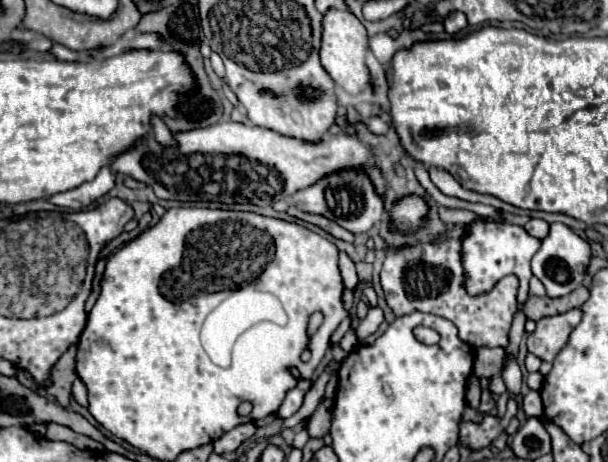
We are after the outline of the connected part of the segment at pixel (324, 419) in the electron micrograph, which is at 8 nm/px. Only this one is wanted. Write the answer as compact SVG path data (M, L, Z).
M330 401L322 403L322 409L316 409L310 417L310 423L306 427L310 437L324 437L330 431L330 405Z

